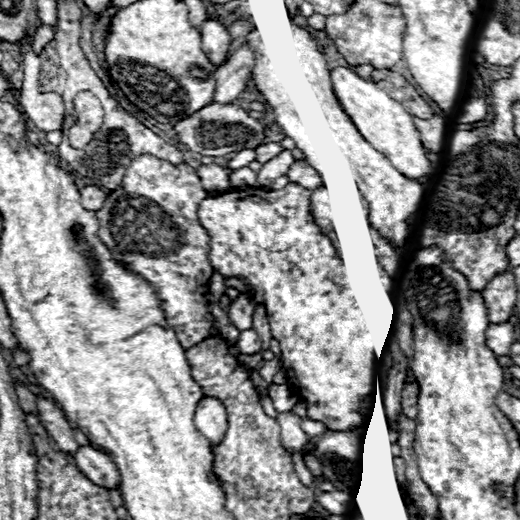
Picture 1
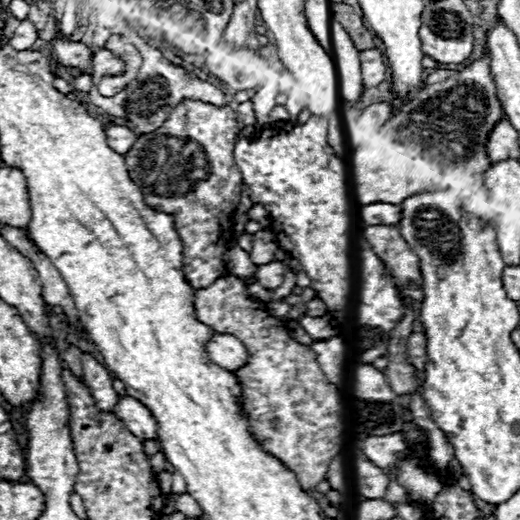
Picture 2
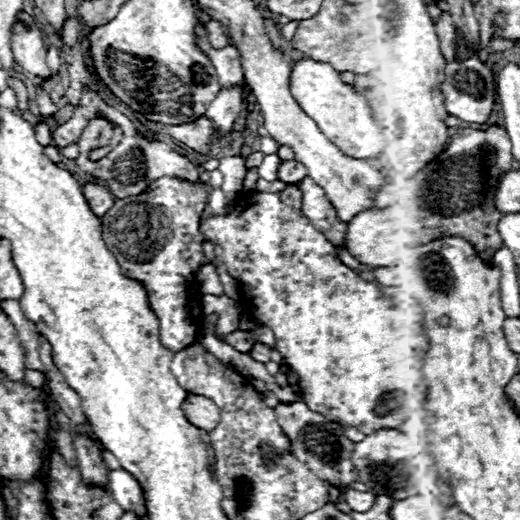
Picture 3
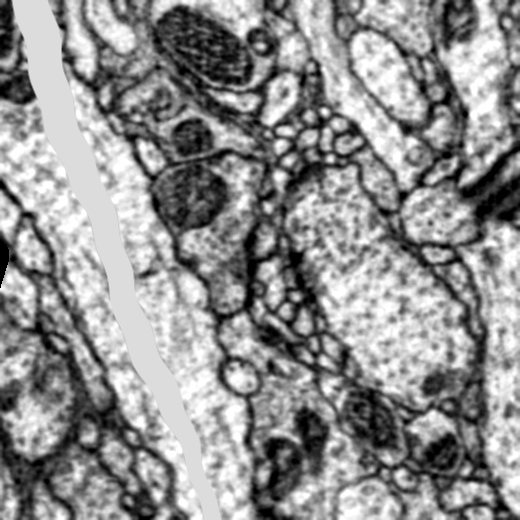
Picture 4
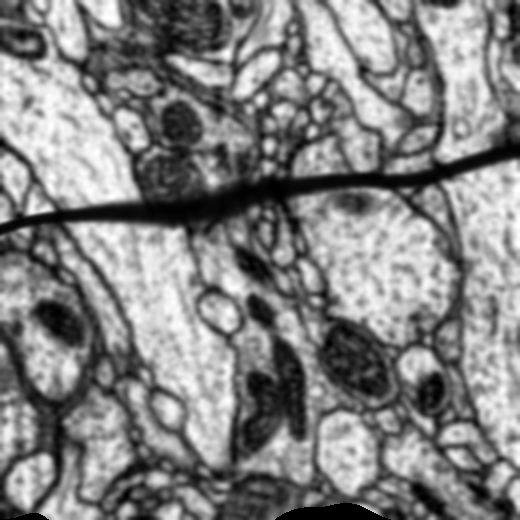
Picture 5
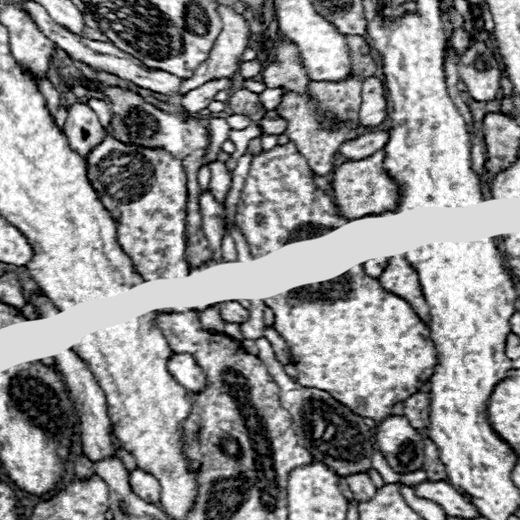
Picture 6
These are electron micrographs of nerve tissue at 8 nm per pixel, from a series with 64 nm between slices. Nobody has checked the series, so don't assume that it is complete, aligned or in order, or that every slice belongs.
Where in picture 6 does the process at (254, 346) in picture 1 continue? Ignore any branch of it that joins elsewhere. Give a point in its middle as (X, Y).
(232, 312)

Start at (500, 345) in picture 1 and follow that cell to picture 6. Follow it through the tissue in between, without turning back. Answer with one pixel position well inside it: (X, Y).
(516, 347)

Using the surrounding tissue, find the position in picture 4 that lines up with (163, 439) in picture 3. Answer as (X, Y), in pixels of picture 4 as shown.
(204, 407)

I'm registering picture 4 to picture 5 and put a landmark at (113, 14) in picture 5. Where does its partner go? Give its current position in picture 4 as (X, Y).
(131, 45)

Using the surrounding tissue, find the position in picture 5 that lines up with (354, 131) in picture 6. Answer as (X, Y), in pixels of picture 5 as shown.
(396, 125)

